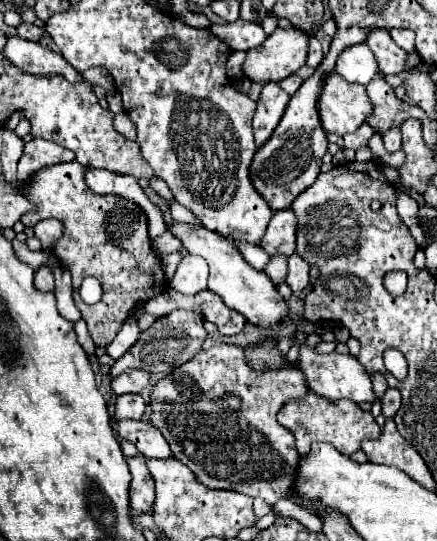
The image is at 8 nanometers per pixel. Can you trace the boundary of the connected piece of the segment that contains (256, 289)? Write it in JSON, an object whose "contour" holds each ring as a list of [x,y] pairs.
{"contour":[[[176,220],[168,222],[168,232],[172,232],[190,254],[198,254],[208,262],[208,266],[210,266],[208,288],[212,292],[216,292],[228,308],[238,310],[248,322],[258,324],[258,326],[272,326],[284,318],[288,308],[286,308],[284,298],[280,298],[274,282],[264,272],[254,270],[242,258],[242,254],[234,246],[234,242],[226,240],[224,236],[220,236],[216,232],[206,230],[204,226],[194,226],[194,224],[176,222]]]}

